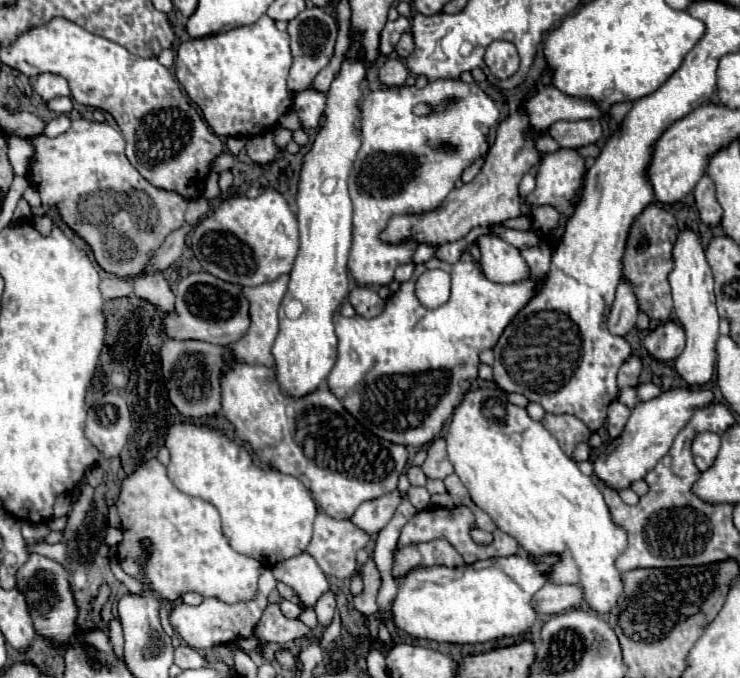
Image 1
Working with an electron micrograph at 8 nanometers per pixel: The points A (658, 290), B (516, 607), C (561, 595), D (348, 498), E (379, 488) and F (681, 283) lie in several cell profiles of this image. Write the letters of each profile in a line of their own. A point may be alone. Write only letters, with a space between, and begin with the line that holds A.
A
B
C
D E
F

